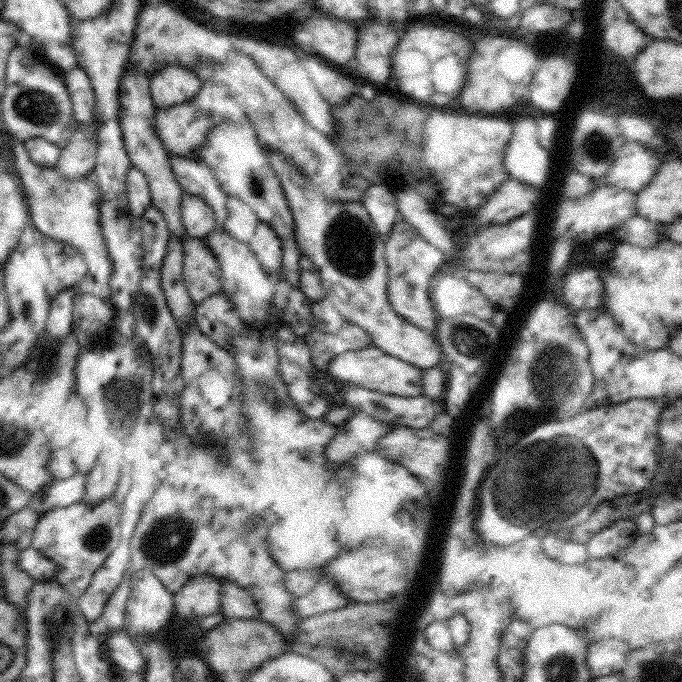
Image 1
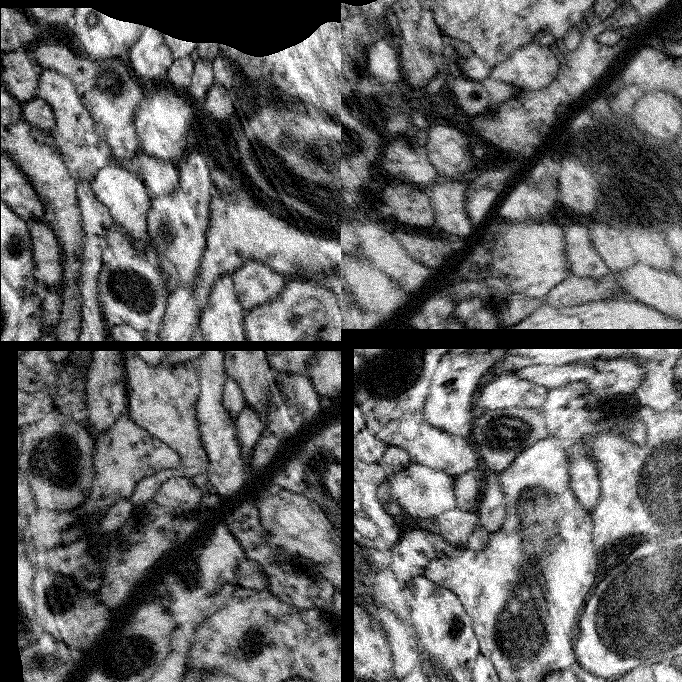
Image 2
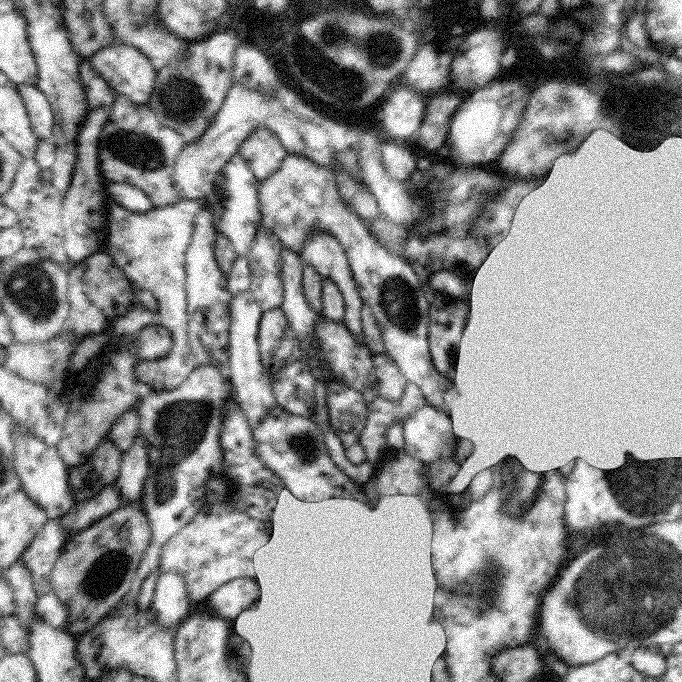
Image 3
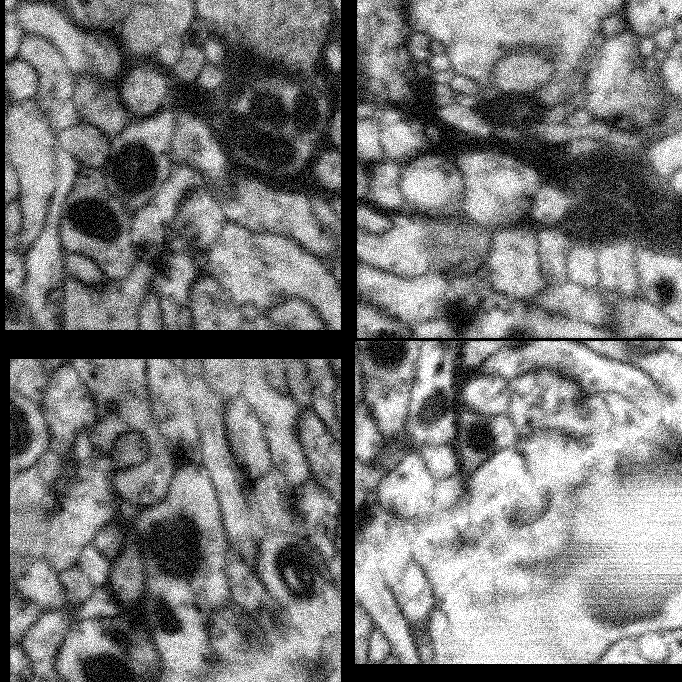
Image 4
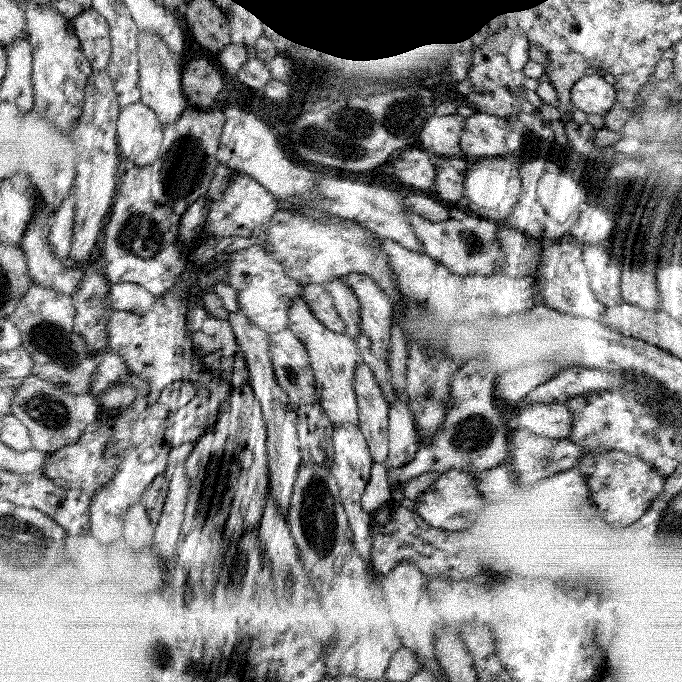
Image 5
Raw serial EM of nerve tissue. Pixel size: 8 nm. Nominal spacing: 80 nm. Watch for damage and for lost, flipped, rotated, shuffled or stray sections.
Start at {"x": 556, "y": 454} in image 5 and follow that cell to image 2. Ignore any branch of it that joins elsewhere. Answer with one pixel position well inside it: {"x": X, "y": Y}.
{"x": 506, "y": 432}

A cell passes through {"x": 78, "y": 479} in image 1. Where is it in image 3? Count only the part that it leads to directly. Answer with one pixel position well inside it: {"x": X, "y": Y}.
{"x": 108, "y": 501}

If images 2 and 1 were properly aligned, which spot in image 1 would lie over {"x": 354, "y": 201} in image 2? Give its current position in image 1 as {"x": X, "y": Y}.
{"x": 278, "y": 27}

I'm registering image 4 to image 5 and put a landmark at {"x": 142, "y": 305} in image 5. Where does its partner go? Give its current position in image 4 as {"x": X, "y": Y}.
{"x": 101, "y": 288}

